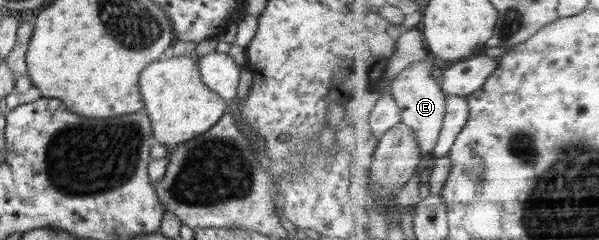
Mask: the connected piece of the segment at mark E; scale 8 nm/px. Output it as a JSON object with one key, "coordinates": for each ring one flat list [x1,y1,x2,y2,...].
{"coordinates":[[432,62,414,63,396,75,393,81,393,95,401,106,403,122,415,129,424,155,435,152,447,117,447,94,440,79,432,74,432,70]]}

